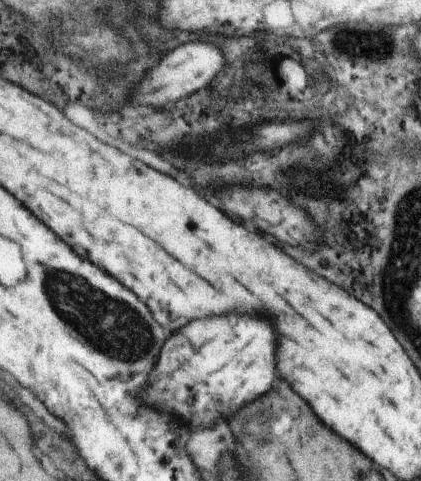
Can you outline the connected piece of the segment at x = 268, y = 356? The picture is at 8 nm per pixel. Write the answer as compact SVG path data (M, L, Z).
M254 315L210 317L186 323L184 329L180 327L170 337L142 399L162 407L162 411L174 411L192 431L202 431L214 429L218 419L232 417L244 405L266 395L274 387L276 377L276 331L268 319Z

